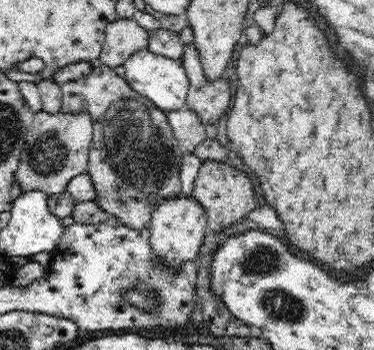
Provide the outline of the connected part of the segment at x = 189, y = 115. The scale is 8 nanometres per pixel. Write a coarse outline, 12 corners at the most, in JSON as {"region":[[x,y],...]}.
{"region":[[186,107],[166,116],[182,151],[206,138],[199,114]]}

